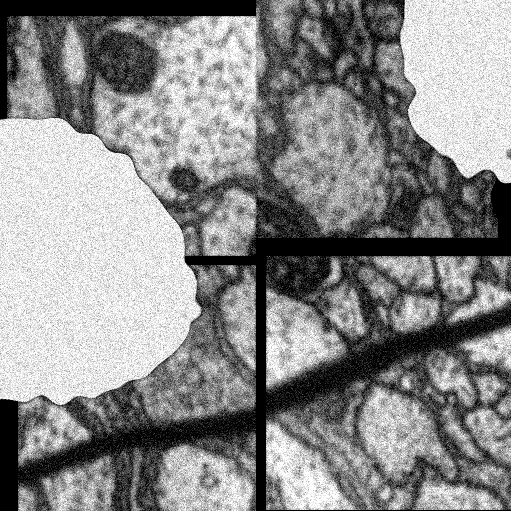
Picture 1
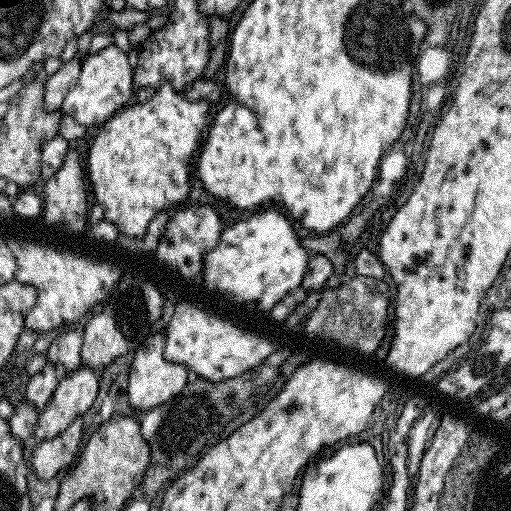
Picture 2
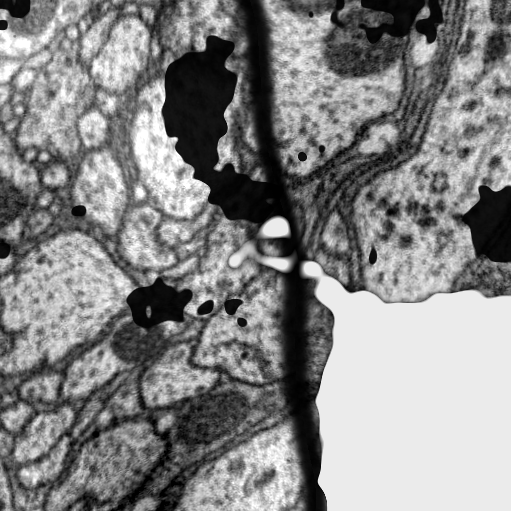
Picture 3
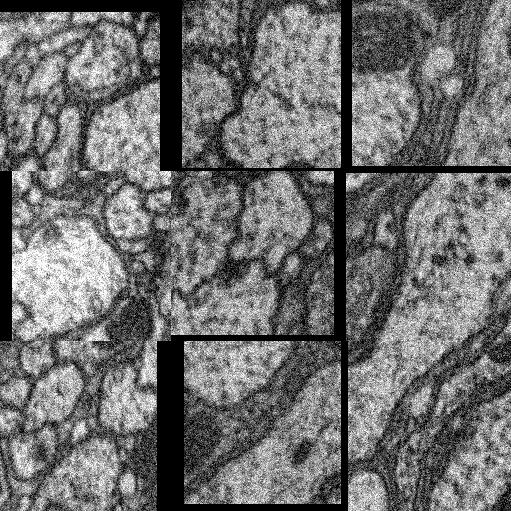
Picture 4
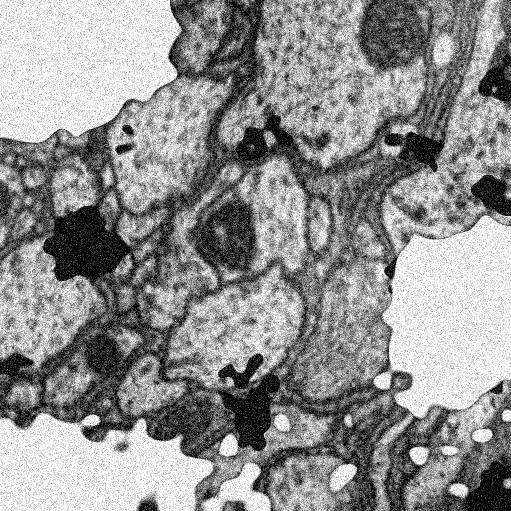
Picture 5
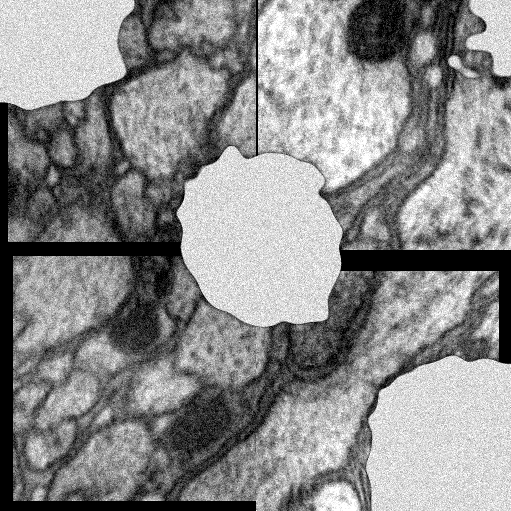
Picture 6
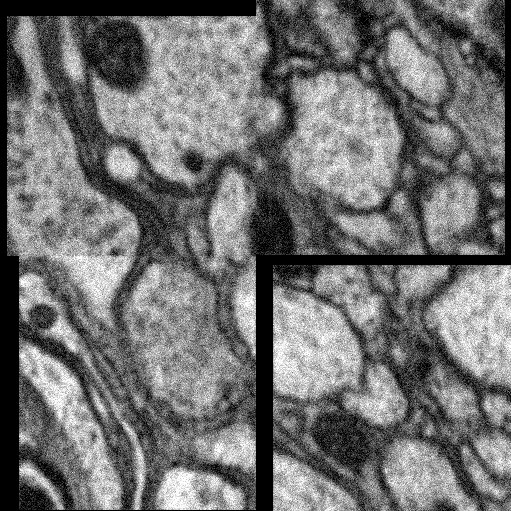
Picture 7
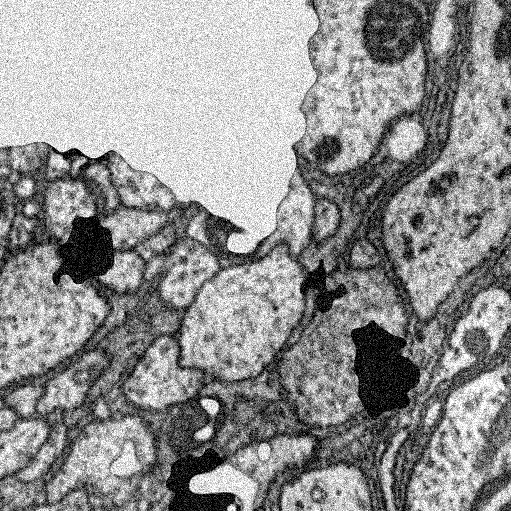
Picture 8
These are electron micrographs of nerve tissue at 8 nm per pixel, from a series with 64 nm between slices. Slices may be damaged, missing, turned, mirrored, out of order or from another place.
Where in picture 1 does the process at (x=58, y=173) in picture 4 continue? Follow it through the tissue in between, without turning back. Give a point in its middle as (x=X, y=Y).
(x=469, y=195)

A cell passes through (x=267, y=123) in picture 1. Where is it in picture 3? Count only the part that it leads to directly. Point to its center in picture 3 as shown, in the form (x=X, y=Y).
(x=291, y=86)

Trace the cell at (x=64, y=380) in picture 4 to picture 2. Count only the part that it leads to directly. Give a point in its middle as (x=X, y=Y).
(x=78, y=396)

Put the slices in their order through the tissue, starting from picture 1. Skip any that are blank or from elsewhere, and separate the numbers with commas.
1, 8, 7, 5, 3, 2, 6, 4

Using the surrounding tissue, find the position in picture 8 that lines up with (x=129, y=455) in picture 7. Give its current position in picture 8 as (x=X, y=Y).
(x=401, y=461)

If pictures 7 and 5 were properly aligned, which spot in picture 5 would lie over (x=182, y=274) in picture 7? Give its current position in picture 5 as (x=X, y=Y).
(x=355, y=277)

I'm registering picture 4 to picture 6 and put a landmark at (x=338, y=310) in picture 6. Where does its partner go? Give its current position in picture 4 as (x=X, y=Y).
(x=367, y=311)

